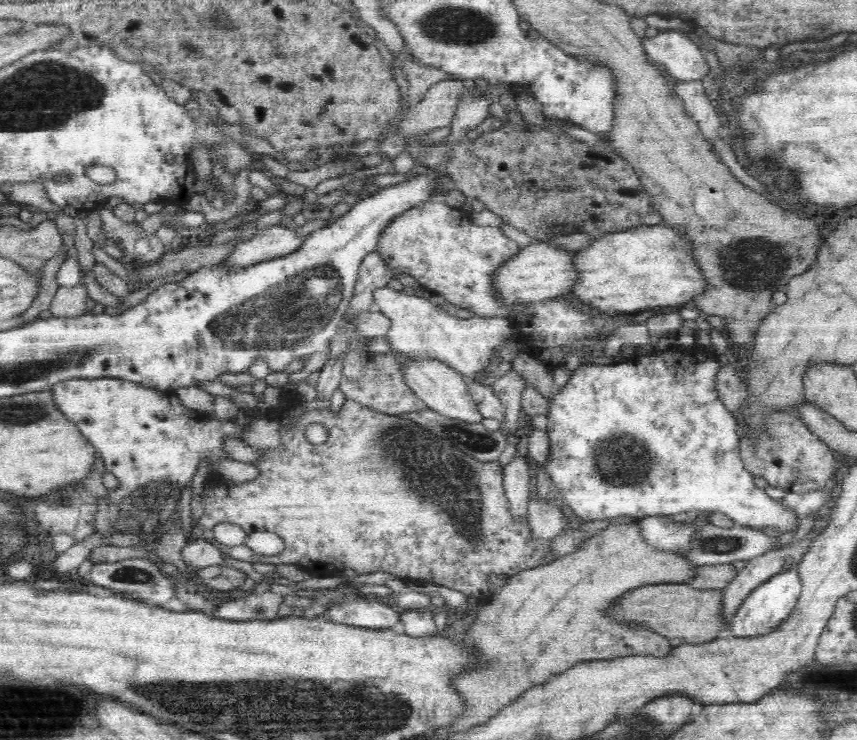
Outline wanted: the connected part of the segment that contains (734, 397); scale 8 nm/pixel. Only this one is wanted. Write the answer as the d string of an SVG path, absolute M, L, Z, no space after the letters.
M731 365L720 366L716 371L713 384L715 397L732 412L745 396L745 388L738 372Z

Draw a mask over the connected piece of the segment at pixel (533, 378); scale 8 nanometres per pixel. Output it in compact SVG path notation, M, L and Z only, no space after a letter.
M518 352L512 363L512 370L526 379L530 388L537 390L549 403L556 398L558 389L554 387L552 370L538 364L537 360L521 352Z

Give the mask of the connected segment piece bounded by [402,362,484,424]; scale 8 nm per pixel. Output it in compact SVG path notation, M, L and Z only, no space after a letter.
M402 363L406 365L406 383L418 395L418 398L424 401L426 407L430 407L453 420L467 424L482 424L484 417L480 414L477 404L471 400L468 394L465 385L466 380L459 374L438 363Z

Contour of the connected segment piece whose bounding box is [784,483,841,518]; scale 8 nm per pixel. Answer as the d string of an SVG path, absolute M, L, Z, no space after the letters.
M831 483L821 486L817 490L809 490L805 493L798 494L789 491L784 500L790 507L798 511L800 518L804 518L804 516L818 511L822 506L830 504L832 500L836 501L840 497L840 494L841 486Z

